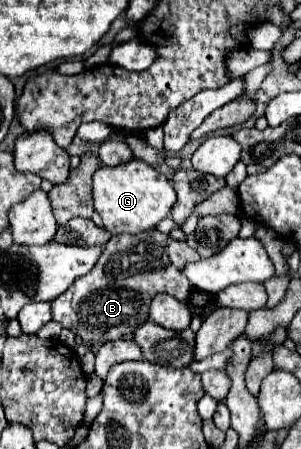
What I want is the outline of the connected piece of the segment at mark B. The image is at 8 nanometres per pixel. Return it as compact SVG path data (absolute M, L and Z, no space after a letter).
M156 230L116 234L104 246L100 260L90 274L76 278L64 294L52 300L52 320L62 324L62 328L72 330L76 336L82 336L90 346L120 340L148 320L150 300L158 292L172 294L178 300L188 300L190 282L184 278L182 266L198 258L200 256L184 242L176 242L168 234L160 234Z

